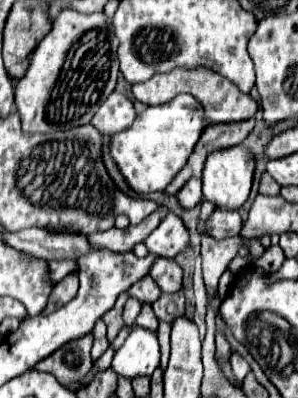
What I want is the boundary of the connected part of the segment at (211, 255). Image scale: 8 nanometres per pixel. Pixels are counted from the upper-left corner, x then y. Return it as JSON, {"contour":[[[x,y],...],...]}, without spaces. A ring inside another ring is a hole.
{"contour":[[[203,236],[201,258],[203,258],[203,280],[205,280],[205,292],[208,300],[217,291],[217,282],[219,282],[221,274],[227,270],[229,262],[237,256],[237,248],[241,242],[249,244],[249,252],[253,256],[257,256],[261,252],[261,244],[257,238],[243,240],[241,236],[237,236],[237,238],[227,238],[227,240],[213,240],[211,236]]]}

